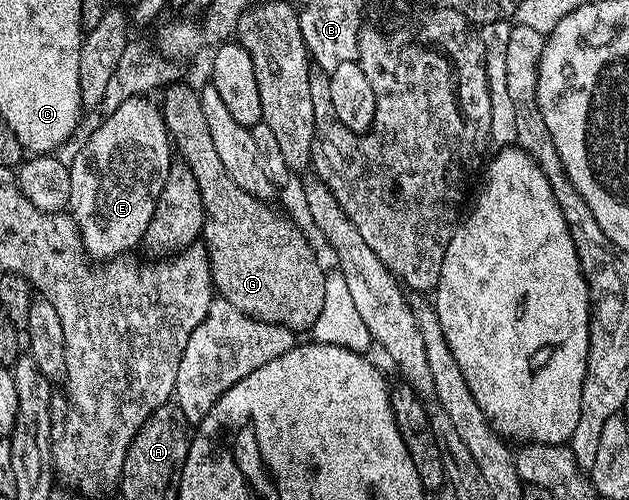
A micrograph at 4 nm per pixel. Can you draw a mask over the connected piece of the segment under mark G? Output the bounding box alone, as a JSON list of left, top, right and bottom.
[160,84,327,334]

